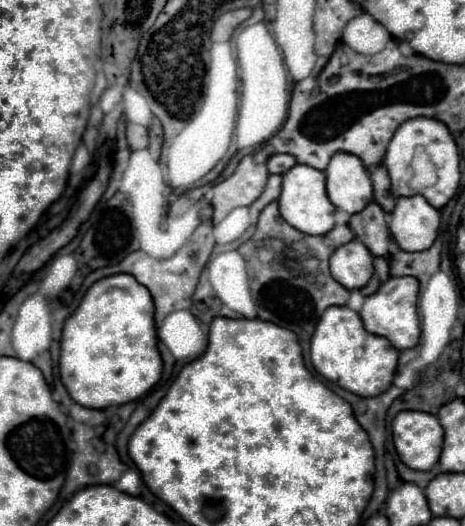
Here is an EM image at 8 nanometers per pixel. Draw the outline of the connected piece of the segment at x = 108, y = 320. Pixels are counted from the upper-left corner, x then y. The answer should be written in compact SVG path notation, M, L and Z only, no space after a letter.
M112 275L112 277L104 277L100 281L96 281L84 295L80 307L76 309L76 313L66 321L64 331L62 331L62 345L60 345L60 379L62 385L66 387L66 391L70 393L72 401L76 401L82 407L88 409L106 409L110 405L124 405L130 403L142 395L146 395L160 379L162 373L162 359L158 353L158 339L156 339L156 329L154 329L154 305L150 303L150 293L146 291L146 287L142 287L132 275Z

